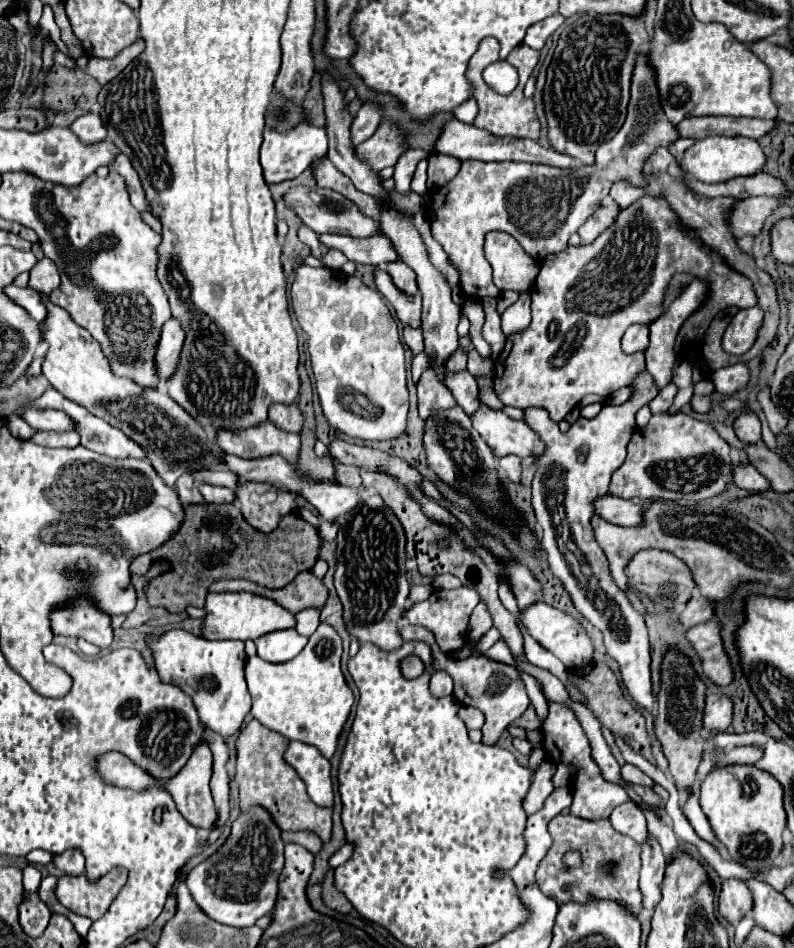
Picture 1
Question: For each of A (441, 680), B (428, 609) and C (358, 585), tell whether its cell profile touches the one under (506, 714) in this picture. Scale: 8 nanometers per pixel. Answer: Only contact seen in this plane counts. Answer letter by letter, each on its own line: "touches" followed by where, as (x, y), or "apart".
A: touches (451, 677)
B: touches (433, 635)
C: touches (401, 635)

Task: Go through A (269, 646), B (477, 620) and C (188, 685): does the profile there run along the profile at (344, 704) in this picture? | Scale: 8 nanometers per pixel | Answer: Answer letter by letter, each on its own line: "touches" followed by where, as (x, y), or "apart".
A: touches (283, 662)
B: apart
C: touches (247, 687)

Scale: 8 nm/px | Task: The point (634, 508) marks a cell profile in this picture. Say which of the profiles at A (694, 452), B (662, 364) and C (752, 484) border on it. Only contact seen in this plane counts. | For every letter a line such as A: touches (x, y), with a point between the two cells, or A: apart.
A: touches (626, 498)
B: apart
C: apart

